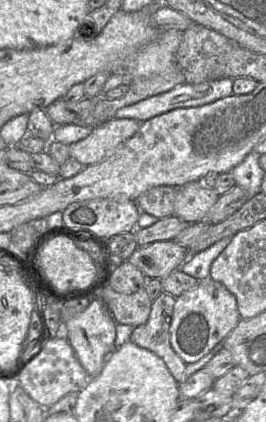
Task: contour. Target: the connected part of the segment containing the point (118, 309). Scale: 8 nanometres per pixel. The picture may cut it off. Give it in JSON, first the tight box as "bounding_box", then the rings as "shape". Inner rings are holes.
{"bounding_box":[98,285,153,327],"shape":[[[108,285],[98,297],[102,299],[116,323],[133,327],[148,320],[153,303],[145,287],[132,294],[123,294]]]}

